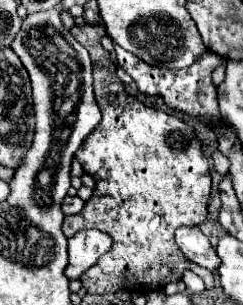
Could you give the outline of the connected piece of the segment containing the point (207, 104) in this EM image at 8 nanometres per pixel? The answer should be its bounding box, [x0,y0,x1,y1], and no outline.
[115,45,221,121]

